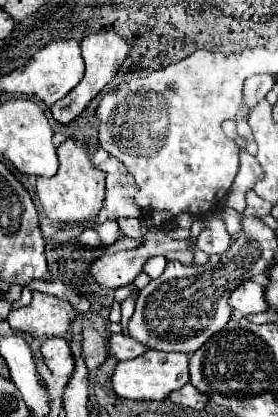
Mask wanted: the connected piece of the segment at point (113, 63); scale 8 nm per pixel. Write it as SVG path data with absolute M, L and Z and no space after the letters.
M104 31L104 33L84 37L82 43L80 43L80 49L82 49L82 59L86 63L86 75L78 83L78 87L74 87L74 91L70 91L70 95L66 95L62 101L54 103L54 107L50 109L52 117L62 125L74 121L84 111L84 107L106 87L106 83L116 75L118 65L122 65L122 61L126 59L126 55L130 51L130 45L124 39L120 39L114 31Z

